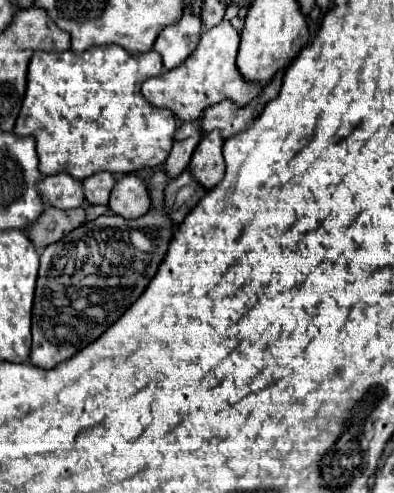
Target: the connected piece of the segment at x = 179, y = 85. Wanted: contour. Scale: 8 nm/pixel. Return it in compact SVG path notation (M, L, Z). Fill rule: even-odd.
M226 19L220 21L216 27L206 29L202 33L198 47L182 65L158 77L146 79L142 83L142 95L156 107L168 107L182 121L200 119L204 109L212 107L224 97L230 97L232 101L236 101L236 105L246 105L248 101L252 101L252 97L256 97L262 91L262 85L250 83L240 75L236 67L238 45L240 33Z

